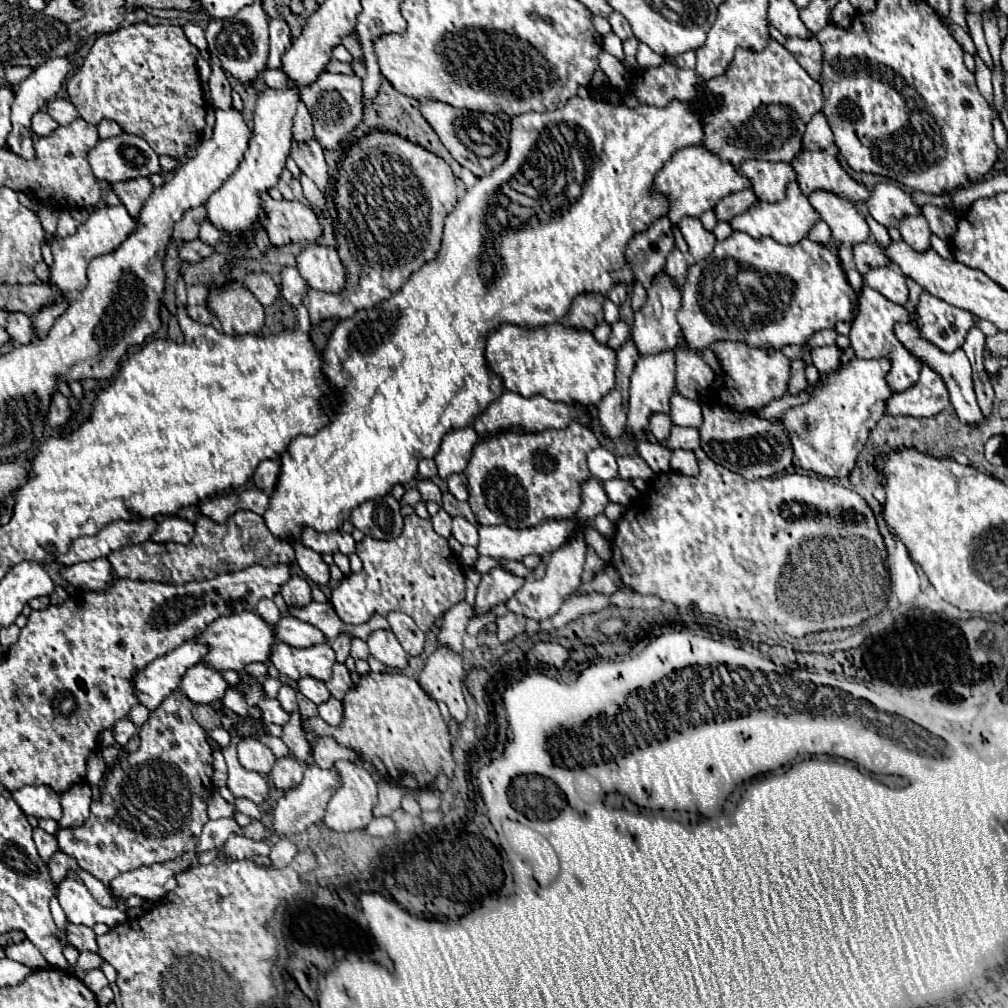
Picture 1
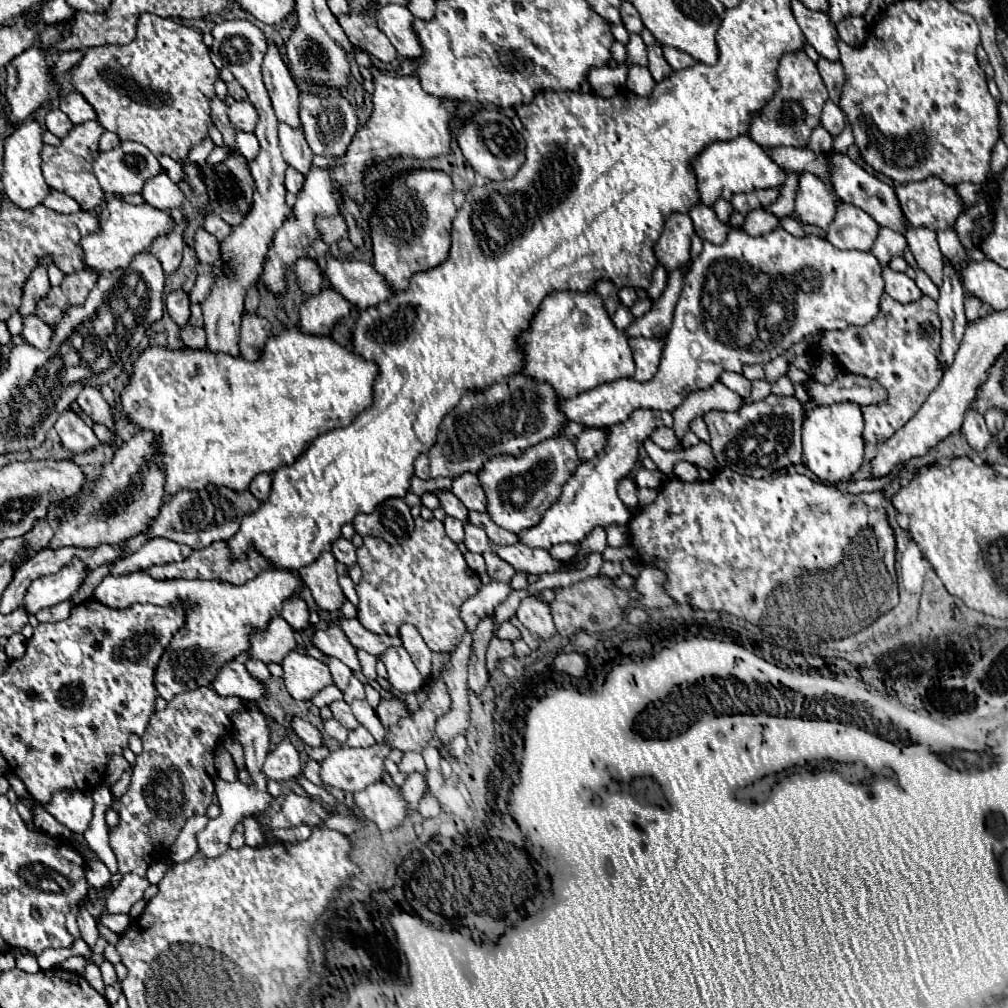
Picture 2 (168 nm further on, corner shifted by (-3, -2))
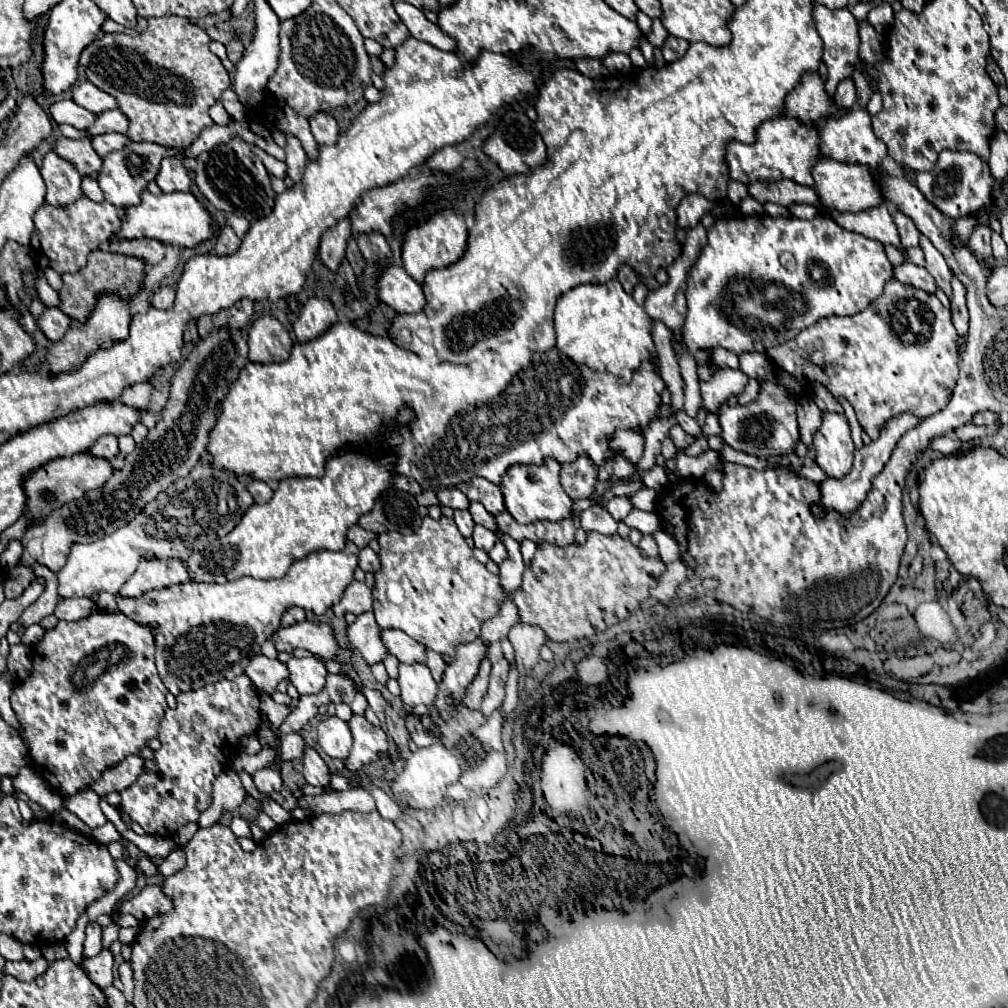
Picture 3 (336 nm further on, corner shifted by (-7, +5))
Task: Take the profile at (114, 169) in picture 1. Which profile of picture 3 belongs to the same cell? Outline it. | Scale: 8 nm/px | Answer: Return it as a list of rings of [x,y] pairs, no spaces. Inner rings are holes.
[[[135,142],[131,146],[111,152],[103,160],[103,168],[99,174],[99,186],[105,194],[105,200],[115,206],[121,206],[121,208],[135,206],[137,202],[141,202],[141,192],[147,188],[147,184],[151,180],[155,180],[155,176],[159,172],[161,158],[177,156],[177,154],[179,154],[179,150],[175,150],[175,148],[171,150],[171,148],[165,148],[159,144],[153,144],[153,142]]]

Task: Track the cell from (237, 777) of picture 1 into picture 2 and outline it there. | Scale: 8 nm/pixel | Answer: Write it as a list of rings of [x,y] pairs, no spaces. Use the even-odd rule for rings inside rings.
[[[285,739],[281,745],[277,745],[269,753],[261,771],[263,771],[267,781],[279,781],[279,783],[283,783],[291,777],[297,777],[301,773],[299,755],[289,739]]]

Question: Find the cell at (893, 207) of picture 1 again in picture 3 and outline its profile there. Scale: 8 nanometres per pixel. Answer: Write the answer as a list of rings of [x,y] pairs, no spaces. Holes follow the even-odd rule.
[[[943,150],[939,154],[937,166],[931,172],[917,172],[915,184],[945,216],[959,218],[961,214],[971,214],[989,206],[995,178],[989,172],[989,164],[981,156],[973,152]]]

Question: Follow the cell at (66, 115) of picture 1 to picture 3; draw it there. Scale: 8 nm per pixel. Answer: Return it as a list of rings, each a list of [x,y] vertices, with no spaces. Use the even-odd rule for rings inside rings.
[[[85,80],[73,88],[73,102],[77,102],[79,106],[87,108],[93,114],[101,114],[105,110],[117,108],[117,100],[111,94],[99,90],[89,80]]]

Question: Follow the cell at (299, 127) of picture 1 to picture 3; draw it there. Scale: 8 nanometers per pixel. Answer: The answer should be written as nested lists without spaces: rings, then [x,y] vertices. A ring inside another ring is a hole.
[[[291,134],[287,136],[287,144],[285,144],[285,166],[287,166],[287,176],[297,184],[301,182],[301,174],[305,172],[305,164],[307,164],[307,156],[303,146],[297,142],[297,138],[293,138]]]

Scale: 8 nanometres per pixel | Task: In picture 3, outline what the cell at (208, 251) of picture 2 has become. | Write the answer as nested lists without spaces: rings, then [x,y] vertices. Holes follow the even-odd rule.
[[[223,226],[219,236],[217,236],[217,244],[215,244],[215,252],[219,256],[223,254],[233,254],[237,248],[241,246],[241,238],[233,232],[231,226]]]

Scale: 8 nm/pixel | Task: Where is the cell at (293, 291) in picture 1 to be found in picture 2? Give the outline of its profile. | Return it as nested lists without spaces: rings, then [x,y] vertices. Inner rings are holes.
[[[301,257],[295,263],[295,281],[305,295],[313,295],[321,289],[321,273],[313,259]]]

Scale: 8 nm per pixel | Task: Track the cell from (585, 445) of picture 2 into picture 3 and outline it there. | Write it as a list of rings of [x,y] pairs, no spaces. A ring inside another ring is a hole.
[[[581,456],[577,458],[577,462],[561,464],[559,480],[571,500],[589,498],[597,484],[597,468],[593,466],[593,462],[589,462],[589,458]]]

